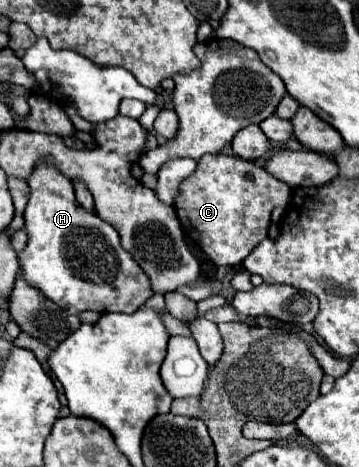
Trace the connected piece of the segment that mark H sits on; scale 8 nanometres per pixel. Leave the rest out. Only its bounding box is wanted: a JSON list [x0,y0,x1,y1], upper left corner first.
[18,163,152,315]

